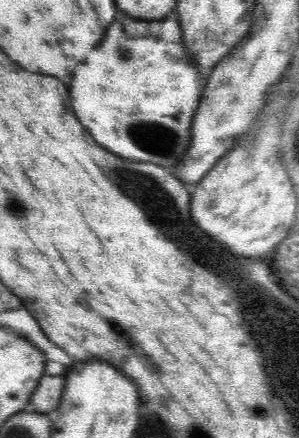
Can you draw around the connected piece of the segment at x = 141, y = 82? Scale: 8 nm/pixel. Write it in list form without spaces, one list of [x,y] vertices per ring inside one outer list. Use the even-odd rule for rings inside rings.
[[[174,16],[160,21],[132,21],[130,17],[124,17],[108,27],[104,41],[88,53],[88,61],[84,61],[84,65],[76,67],[70,83],[72,111],[82,125],[88,127],[98,145],[124,159],[152,163],[169,170],[182,161],[190,147],[190,127],[204,87],[200,85],[200,68],[192,62],[192,56],[186,56],[182,41],[182,28]]]

